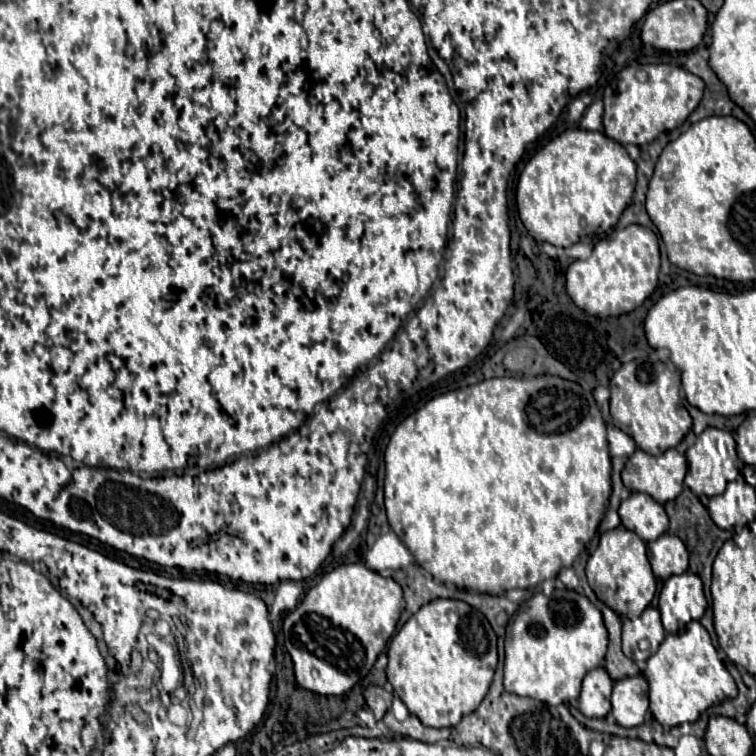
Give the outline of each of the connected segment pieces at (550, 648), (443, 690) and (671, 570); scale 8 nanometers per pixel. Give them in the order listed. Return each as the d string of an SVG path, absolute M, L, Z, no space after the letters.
M556 589L550 597L534 595L522 603L508 623L504 687L520 697L532 697L550 705L578 699L582 677L596 669L608 647L608 631L600 611L576 591Z
M436 599L412 615L406 625L392 637L388 645L386 675L394 687L394 693L426 727L454 727L464 715L470 715L478 709L492 683L496 663L496 635L486 617L480 611L474 611L474 607L468 603L454 599Z
M666 533L654 543L648 543L648 557L658 579L668 579L670 575L682 575L688 571L688 551L676 535Z

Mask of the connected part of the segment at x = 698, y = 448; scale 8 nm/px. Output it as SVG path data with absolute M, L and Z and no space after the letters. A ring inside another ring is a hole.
M707 428L698 435L696 443L686 451L686 459L688 459L688 473L684 483L698 497L720 495L726 489L726 485L736 480L740 474L740 469L735 465L735 462L738 462L736 442L731 433L718 428Z

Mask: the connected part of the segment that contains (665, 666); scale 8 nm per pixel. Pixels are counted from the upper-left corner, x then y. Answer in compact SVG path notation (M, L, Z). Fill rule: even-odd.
M698 621L688 623L682 633L666 635L658 651L646 661L642 675L648 681L650 711L664 729L694 723L708 707L720 705L724 699L732 699L738 693L736 683L720 661L708 631Z

